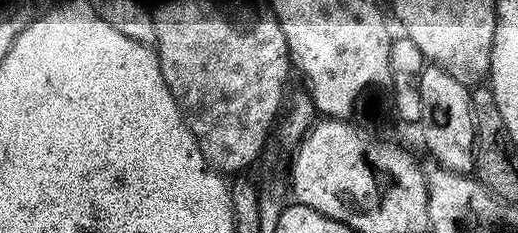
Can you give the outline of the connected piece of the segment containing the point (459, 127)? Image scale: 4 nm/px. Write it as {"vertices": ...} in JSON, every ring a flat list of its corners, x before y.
{"vertices":[[430,63,427,64,420,75,420,95,424,103,420,128,422,128,422,137,426,140,427,151,430,152,444,168,451,169,454,173,462,173,458,175,469,174,474,167,475,135,474,99,471,90,464,83,460,83,460,79,452,79,452,75,448,70,441,69,439,65]]}

